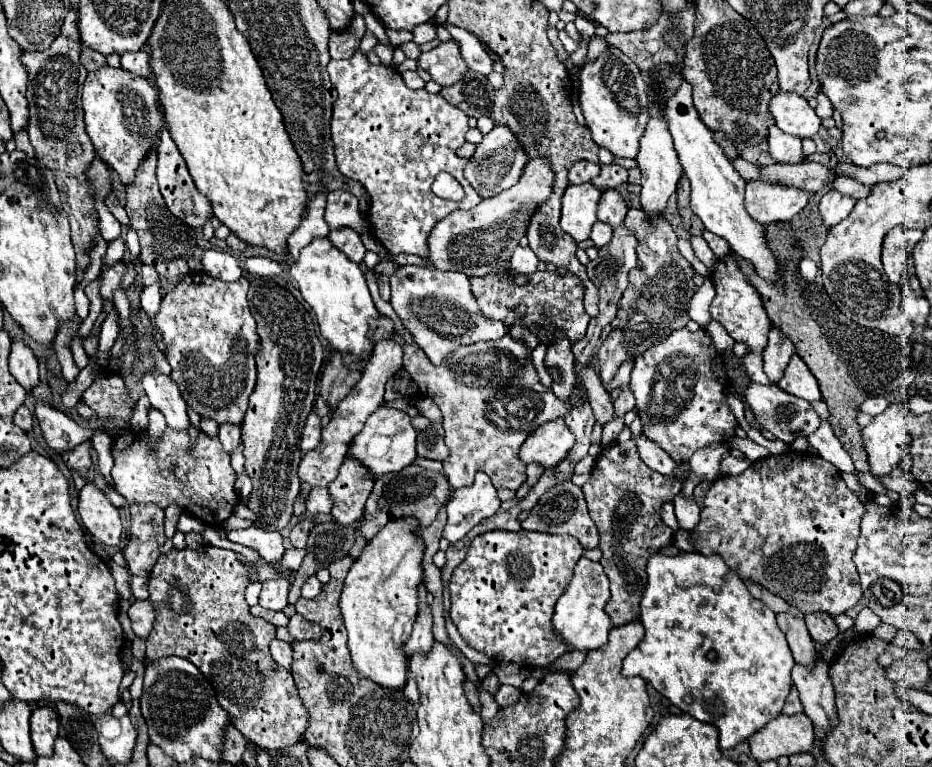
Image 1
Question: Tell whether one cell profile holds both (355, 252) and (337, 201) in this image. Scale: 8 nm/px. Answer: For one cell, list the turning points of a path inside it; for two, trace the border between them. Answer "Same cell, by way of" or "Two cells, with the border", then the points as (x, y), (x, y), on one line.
Two cells, with the border (331, 231), (341, 229), (352, 229), (355, 230), (355, 233), (361, 235)

